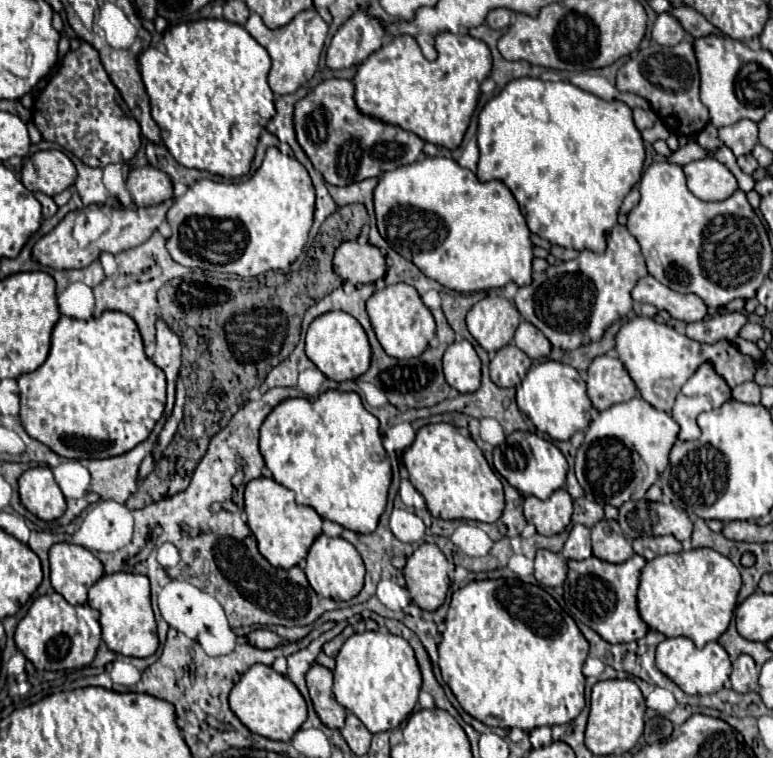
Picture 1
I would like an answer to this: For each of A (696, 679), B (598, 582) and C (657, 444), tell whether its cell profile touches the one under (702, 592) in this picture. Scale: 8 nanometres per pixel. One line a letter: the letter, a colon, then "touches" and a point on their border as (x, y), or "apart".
A: touches (692, 640)
B: touches (636, 598)
C: apart

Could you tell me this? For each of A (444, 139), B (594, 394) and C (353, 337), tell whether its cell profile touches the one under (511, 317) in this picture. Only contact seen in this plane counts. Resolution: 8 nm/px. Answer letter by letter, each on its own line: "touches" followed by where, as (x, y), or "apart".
A: apart
B: apart
C: apart

